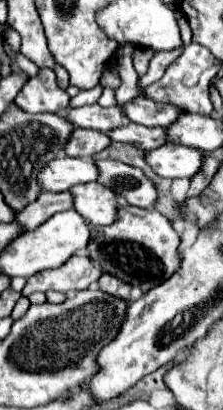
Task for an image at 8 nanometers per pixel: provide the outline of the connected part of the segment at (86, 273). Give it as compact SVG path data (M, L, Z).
M73 255L67 263L63 263L57 269L49 269L49 271L41 271L33 277L27 279L25 289L21 291L25 297L33 291L43 291L47 293L49 289L53 291L83 291L87 289L91 283L95 283L101 277L101 271L89 261L89 257L79 257Z

